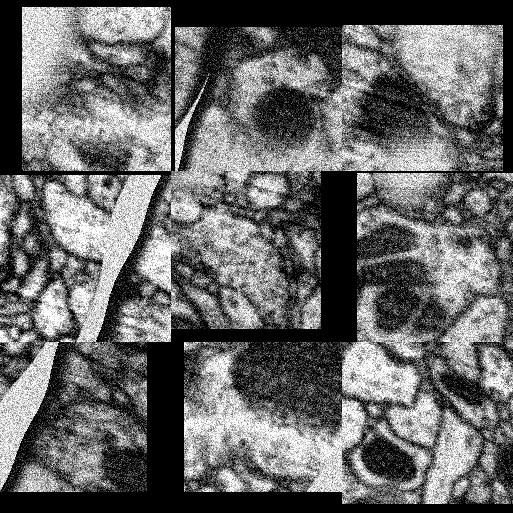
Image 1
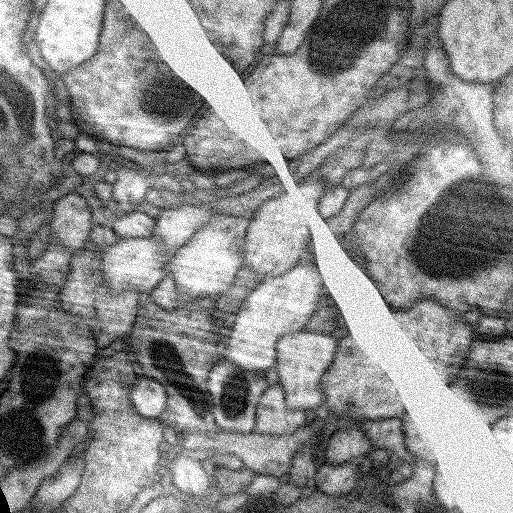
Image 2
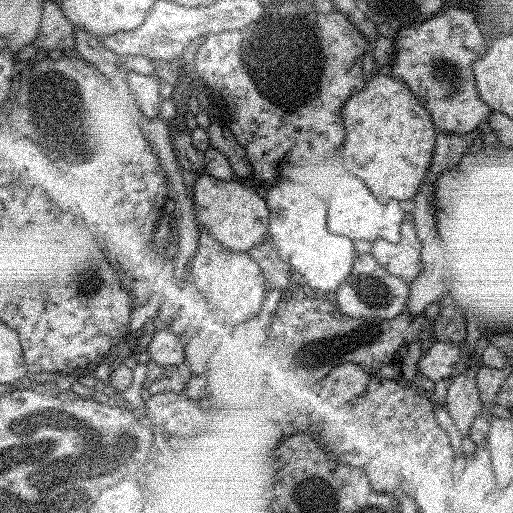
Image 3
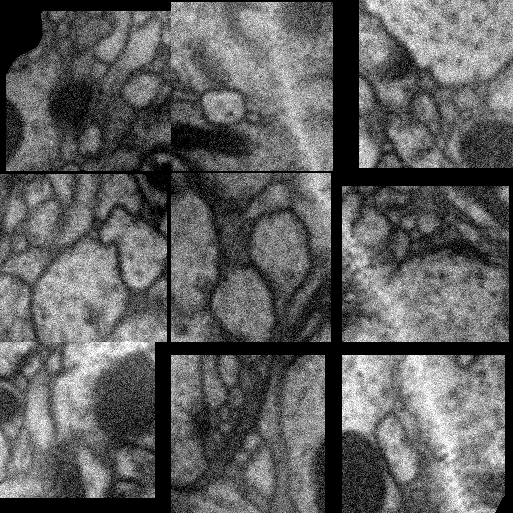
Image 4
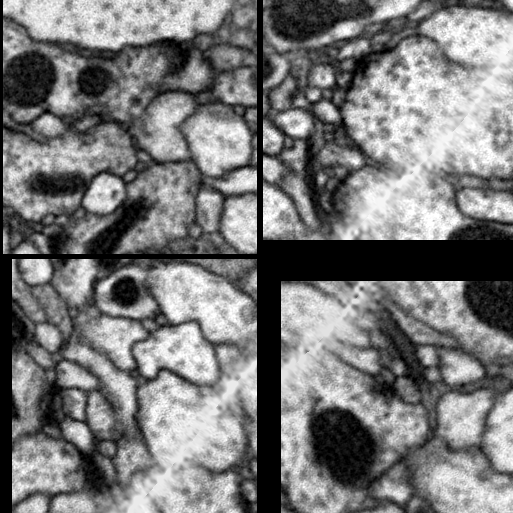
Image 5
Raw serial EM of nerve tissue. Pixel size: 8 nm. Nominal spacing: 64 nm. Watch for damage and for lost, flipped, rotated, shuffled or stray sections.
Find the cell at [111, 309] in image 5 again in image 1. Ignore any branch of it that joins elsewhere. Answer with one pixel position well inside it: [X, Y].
[385, 460]

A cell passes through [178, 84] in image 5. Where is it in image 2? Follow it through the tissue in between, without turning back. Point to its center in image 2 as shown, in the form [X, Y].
[52, 269]

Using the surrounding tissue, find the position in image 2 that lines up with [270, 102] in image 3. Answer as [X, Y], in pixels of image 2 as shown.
[413, 231]

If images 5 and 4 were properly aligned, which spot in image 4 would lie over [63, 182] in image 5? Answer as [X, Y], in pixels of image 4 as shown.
[210, 66]

